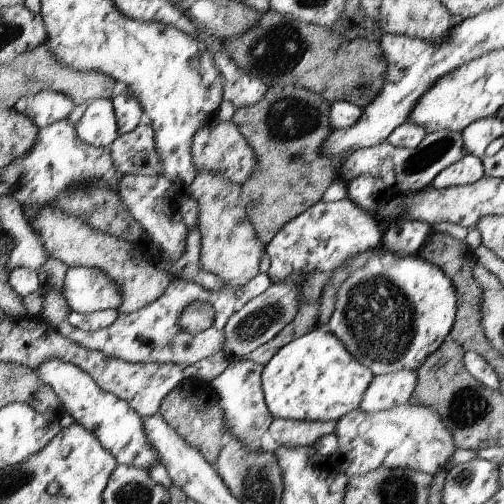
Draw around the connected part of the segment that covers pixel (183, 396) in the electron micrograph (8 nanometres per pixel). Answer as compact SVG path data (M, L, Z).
M249 359L230 361L220 377L207 383L202 379L185 379L163 400L159 416L190 446L196 448L210 465L219 456L225 434L236 437L247 449L260 449L261 438L274 418L265 404L261 388L263 367Z

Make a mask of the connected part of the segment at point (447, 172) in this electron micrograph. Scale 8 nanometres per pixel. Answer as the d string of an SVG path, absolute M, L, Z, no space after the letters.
M473 155L464 156L459 162L442 170L433 180L431 186L438 190L450 186L472 185L484 177L484 168L480 158Z

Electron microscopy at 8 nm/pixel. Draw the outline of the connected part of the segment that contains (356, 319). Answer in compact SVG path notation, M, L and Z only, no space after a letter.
M382 247L372 254L364 267L359 267L342 282L336 294L333 314L324 330L333 333L356 360L372 370L373 375L403 369L416 372L424 360L442 345L453 328L456 314L455 287L437 265L419 254L398 255Z

